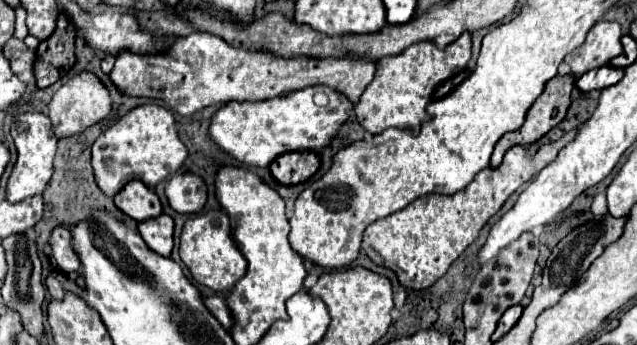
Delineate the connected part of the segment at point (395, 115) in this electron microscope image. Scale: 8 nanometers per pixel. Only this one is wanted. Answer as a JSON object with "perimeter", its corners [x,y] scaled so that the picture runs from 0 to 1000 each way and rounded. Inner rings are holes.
{"perimeter":[[[727,96],[717,119],[699,142],[686,142],[677,119],[651,125],[636,154],[623,165],[601,165],[592,177],[592,206],[586,241],[570,264],[567,293],[557,304],[557,333],[564,362],[570,362],[582,391],[595,391],[611,368],[642,374],[648,391],[658,386],[658,368],[670,333],[670,304],[680,293],[683,258],[724,212],[739,171],[739,101]]]}

